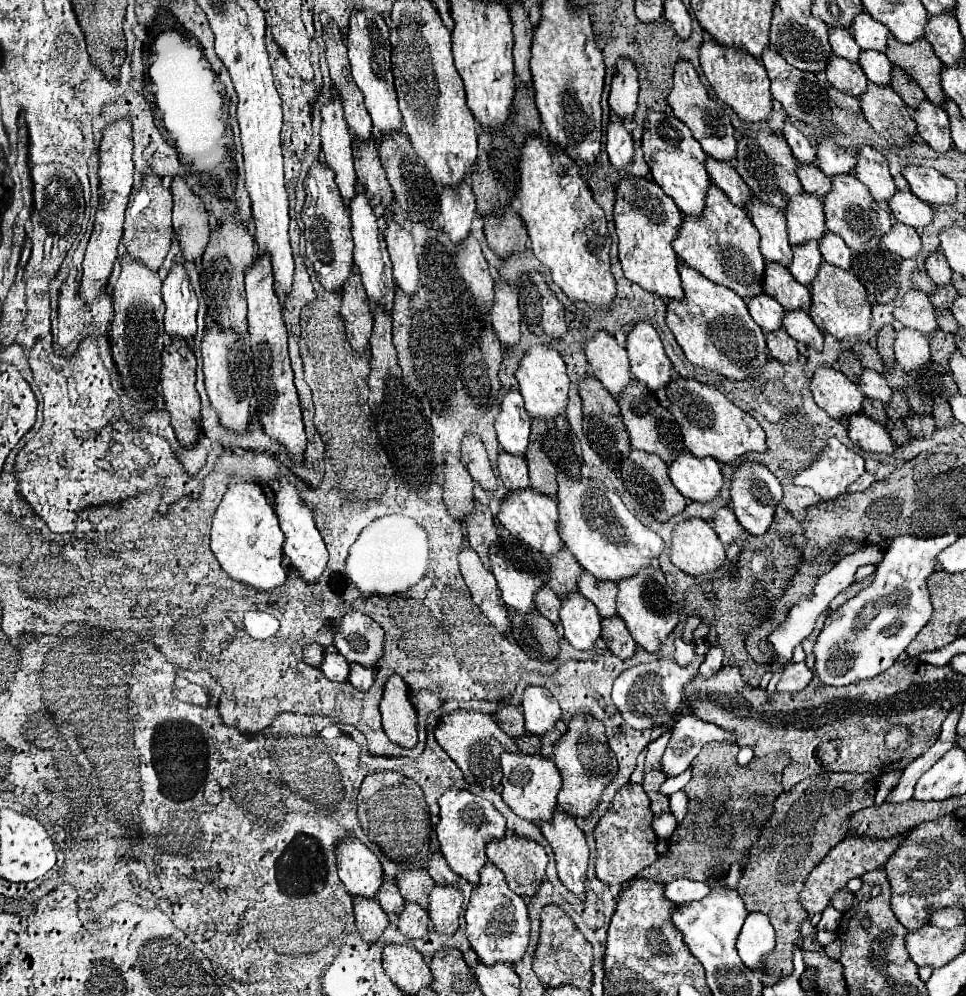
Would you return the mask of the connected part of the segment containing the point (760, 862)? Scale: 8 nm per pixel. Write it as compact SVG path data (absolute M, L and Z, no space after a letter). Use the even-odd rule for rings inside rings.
M819 773L803 779L791 791L781 793L779 801L775 801L775 813L753 845L751 859L741 873L737 889L745 901L745 909L767 913L775 927L777 945L769 961L765 961L765 973L791 975L791 951L799 939L799 923L807 917L797 901L797 893L809 871L845 839L849 813L875 805L875 791L877 779L871 773Z

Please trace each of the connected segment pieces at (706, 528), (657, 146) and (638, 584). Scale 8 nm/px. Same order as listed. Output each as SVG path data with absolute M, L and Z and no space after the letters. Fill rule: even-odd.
M693 517L673 529L671 563L701 579L701 575L713 575L725 565L725 547L707 521Z
M649 113L643 131L643 153L655 183L675 201L681 213L701 217L705 211L705 197L711 187L711 177L705 167L707 155L701 145L693 141L691 131L673 113Z
M657 565L653 569L645 569L645 573L639 573L637 577L631 577L629 581L621 581L617 595L617 611L619 617L625 621L631 637L637 645L641 645L649 653L659 653L663 641L675 631L675 627L681 623L679 605L675 601L673 591L669 589L665 575Z

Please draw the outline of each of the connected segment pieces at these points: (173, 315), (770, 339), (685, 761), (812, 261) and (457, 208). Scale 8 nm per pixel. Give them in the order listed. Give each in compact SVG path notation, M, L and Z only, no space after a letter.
M173 265L163 281L165 333L171 339L193 339L197 333L197 295L181 265Z
M781 329L781 333L767 333L767 345L769 345L769 355L773 359L777 359L779 363L795 363L799 359L799 349L797 349L797 341L793 341L785 329Z
M693 713L675 715L675 721L669 727L669 731L671 731L671 739L661 759L661 765L667 777L683 773L691 765L691 761L699 755L705 743L709 741L733 741L735 743L735 737L731 733L717 729L717 725L701 721Z
M811 241L809 245L797 245L793 247L793 263L789 265L789 271L801 285L811 285L817 277L817 271L821 267L821 251L819 243Z
M463 181L457 189L443 189L441 215L445 219L445 233L453 245L459 247L471 233L471 223L475 217L475 197L469 181Z

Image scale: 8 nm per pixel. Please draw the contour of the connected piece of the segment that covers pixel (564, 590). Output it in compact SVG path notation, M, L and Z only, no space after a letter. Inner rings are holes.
M563 549L561 553L549 557L551 563L551 573L547 585L561 597L565 599L571 593L577 593L577 579L583 575L583 567L577 563L573 553L569 549Z

